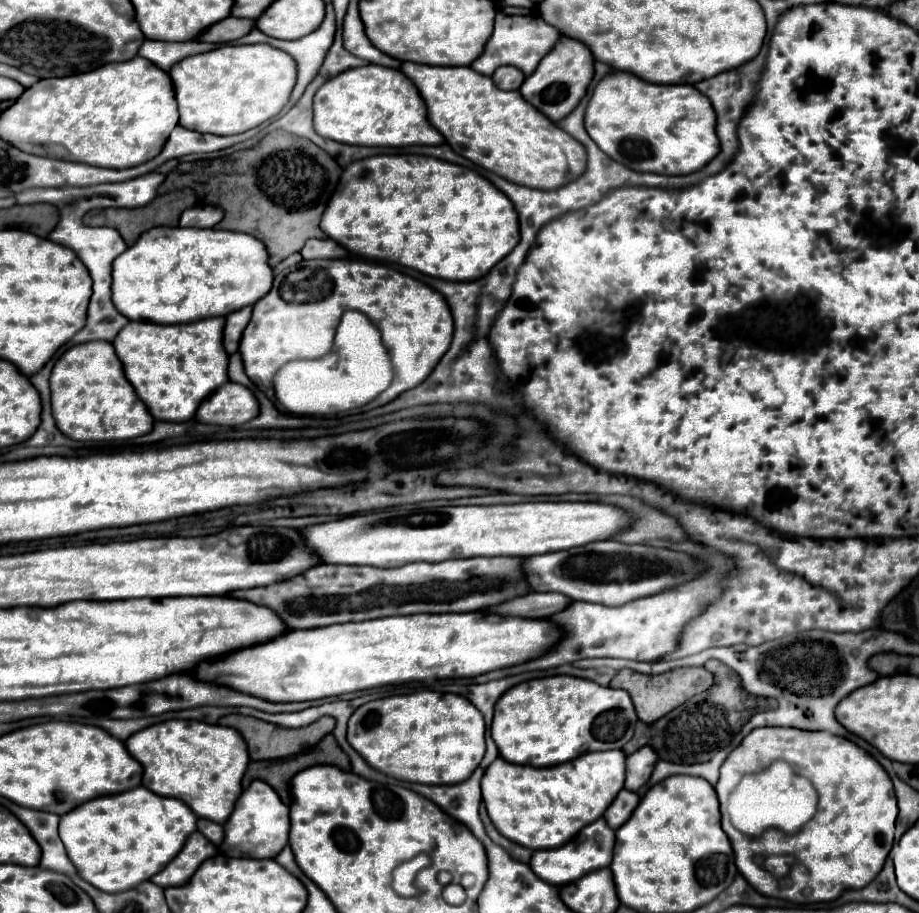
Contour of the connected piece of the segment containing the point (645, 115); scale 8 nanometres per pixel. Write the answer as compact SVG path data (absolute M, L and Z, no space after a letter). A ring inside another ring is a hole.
M609 71L593 89L585 111L585 129L589 137L617 163L641 171L663 175L687 175L707 165L719 151L715 135L715 111L695 87L691 85L655 85L647 83L633 73Z

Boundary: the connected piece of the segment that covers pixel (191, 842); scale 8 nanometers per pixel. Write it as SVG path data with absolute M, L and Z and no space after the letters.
M195 831L193 835L189 835L189 839L185 841L183 849L169 861L169 865L165 865L163 871L159 871L157 875L153 875L153 883L157 883L159 887L173 887L173 885L185 885L193 873L197 871L197 867L213 857L217 853L217 847L213 843L209 843L209 839L205 839L199 831Z

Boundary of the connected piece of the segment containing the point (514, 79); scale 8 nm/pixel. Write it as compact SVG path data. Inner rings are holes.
M499 67L493 73L493 83L497 83L501 89L519 89L523 79L525 75L517 67Z

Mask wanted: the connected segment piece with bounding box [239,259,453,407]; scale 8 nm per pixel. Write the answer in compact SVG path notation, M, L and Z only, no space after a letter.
M315 259L311 263L303 261L301 265L281 271L275 277L273 289L253 305L253 317L239 343L247 377L257 385L257 389L271 397L273 375L289 361L319 359L325 355L333 345L341 315L349 309L365 313L379 327L383 343L389 347L393 359L393 383L381 399L373 401L373 407L387 405L403 391L423 383L449 349L453 337L453 317L439 291L433 291L429 285L377 263L359 259Z

